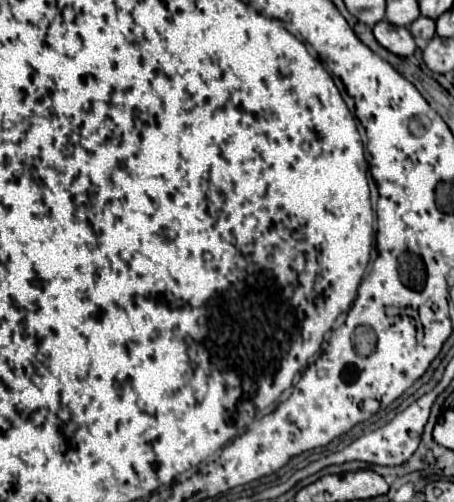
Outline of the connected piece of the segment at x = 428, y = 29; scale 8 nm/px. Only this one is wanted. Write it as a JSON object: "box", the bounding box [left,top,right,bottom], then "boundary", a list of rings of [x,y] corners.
{"box":[409,16,435,40],"boundary":[[[419,16],[411,26],[409,26],[413,36],[421,36],[423,40],[431,40],[435,36],[435,20],[427,16]]]}

